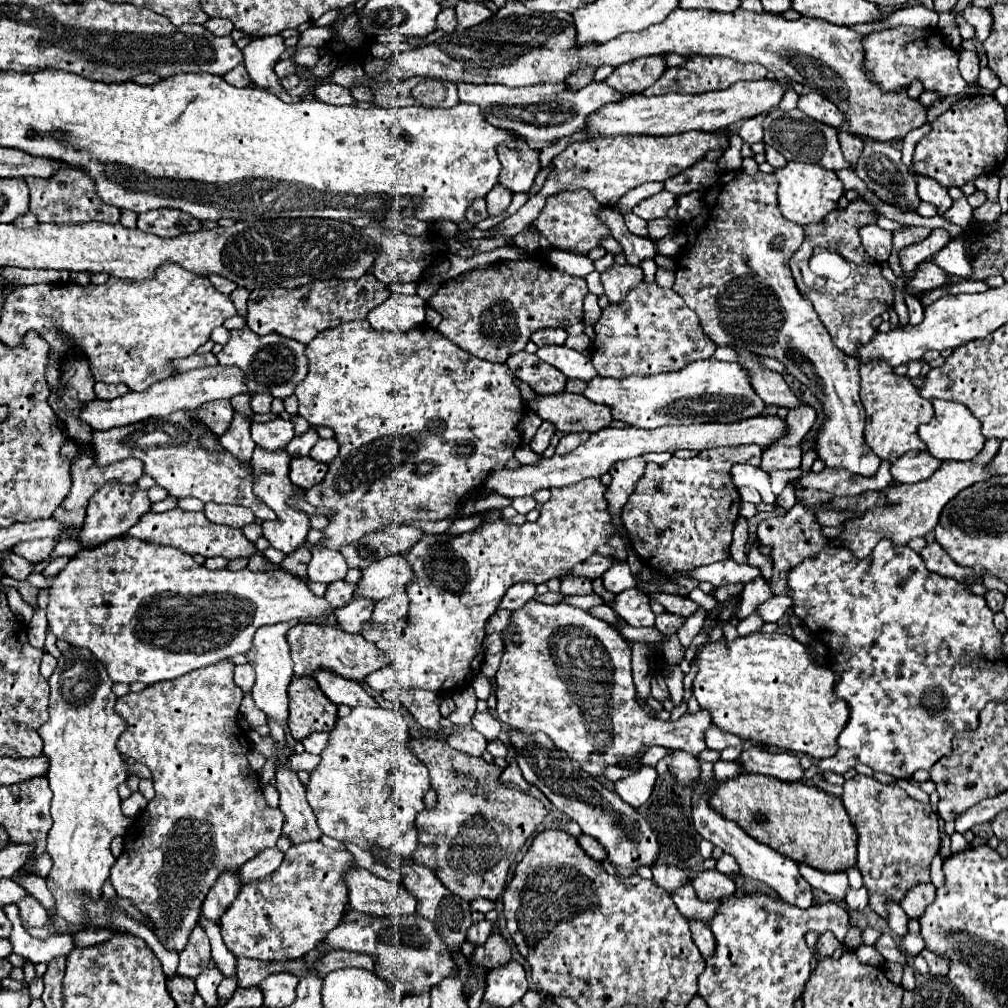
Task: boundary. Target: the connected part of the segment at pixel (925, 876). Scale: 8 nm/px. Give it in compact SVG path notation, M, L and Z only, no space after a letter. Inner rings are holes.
M855 775L853 779L845 781L843 785L843 805L847 809L847 815L851 823L857 829L859 841L857 841L857 867L863 875L863 883L869 891L869 907L879 913L881 917L887 917L885 901L895 899L901 901L905 891L917 883L929 881L929 865L931 859L939 851L939 831L937 831L937 815L929 805L923 805L915 799L911 799L901 787L897 785L883 785L873 777Z

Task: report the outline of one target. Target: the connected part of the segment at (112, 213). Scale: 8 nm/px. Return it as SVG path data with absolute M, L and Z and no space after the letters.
M61 167L57 173L53 173L49 179L39 177L25 177L25 183L31 191L31 205L29 211L43 223L85 223L85 221L103 221L103 223L117 223L119 221L119 209L111 205L103 205L95 197L91 179L81 169Z

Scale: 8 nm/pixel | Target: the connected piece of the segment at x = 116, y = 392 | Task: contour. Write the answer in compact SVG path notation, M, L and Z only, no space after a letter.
M95 383L95 395L99 399L115 399L125 395L129 389L125 385L107 385L107 383Z

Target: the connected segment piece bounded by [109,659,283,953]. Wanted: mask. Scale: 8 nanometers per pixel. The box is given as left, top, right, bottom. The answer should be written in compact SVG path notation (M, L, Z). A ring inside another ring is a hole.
M223 659L215 665L195 669L187 673L187 677L149 685L141 693L127 693L115 703L115 711L127 723L127 729L117 741L117 749L121 755L143 763L151 771L155 797L147 803L141 817L143 823L149 825L129 835L133 843L117 859L109 879L115 887L115 893L123 899L129 899L139 913L151 921L153 933L165 945L165 949L175 953L185 949L187 937L199 921L203 901L219 879L219 873L237 871L261 851L275 847L281 835L283 815L279 809L271 809L265 803L259 775L249 767L247 761L247 751L251 745L239 725L239 705L243 693L233 681L233 667L233 663Z

